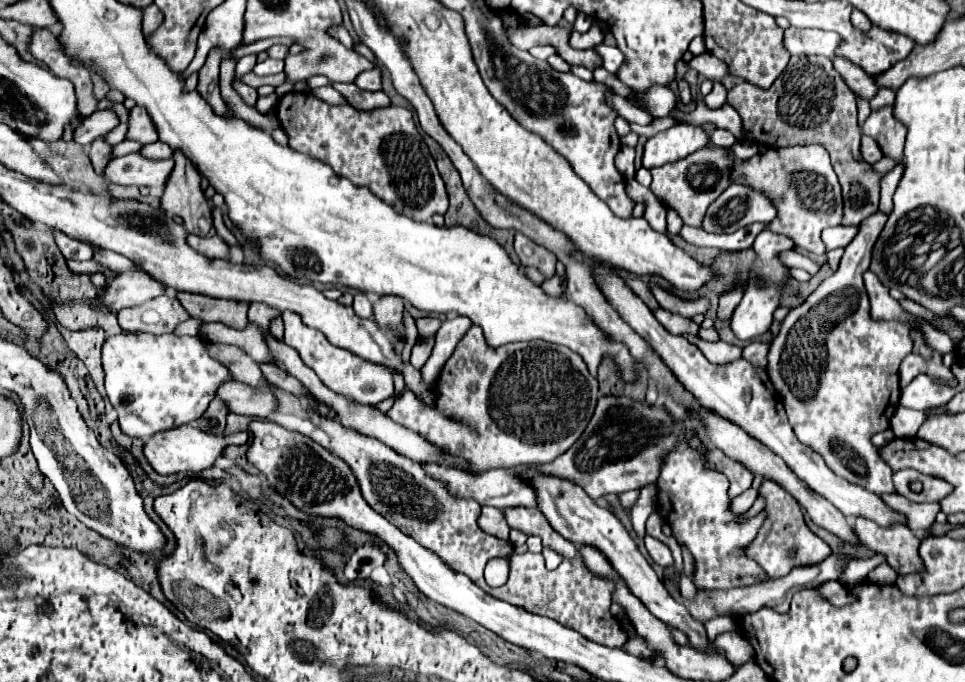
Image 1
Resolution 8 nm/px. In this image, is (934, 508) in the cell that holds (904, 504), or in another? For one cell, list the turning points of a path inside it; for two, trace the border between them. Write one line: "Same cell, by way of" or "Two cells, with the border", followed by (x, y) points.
Same cell, by way of (933, 508)

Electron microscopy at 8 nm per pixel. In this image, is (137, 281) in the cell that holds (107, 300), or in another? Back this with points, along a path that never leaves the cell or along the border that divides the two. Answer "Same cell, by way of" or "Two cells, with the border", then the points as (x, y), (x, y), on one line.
Same cell, by way of (114, 298)

